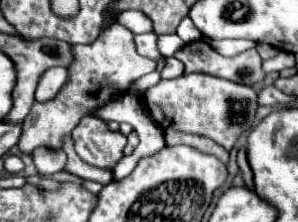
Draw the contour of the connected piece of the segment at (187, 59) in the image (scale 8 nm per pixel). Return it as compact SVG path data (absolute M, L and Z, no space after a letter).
M198 40L186 44L174 56L184 64L184 74L202 72L246 86L252 86L264 78L262 58L256 54L256 48L226 58L218 54L208 42Z

